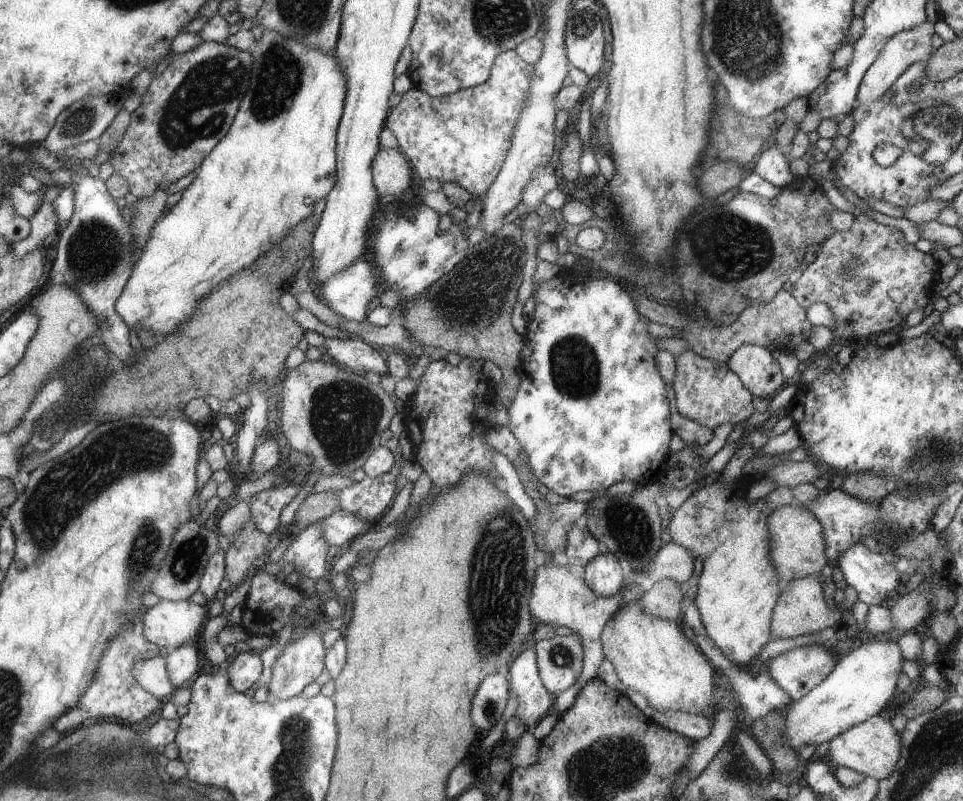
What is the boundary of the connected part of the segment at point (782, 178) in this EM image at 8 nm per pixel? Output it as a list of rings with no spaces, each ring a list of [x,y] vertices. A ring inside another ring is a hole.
[[[770,143],[766,150],[753,162],[752,172],[771,182],[774,186],[785,187],[793,179],[789,162],[778,145]]]

